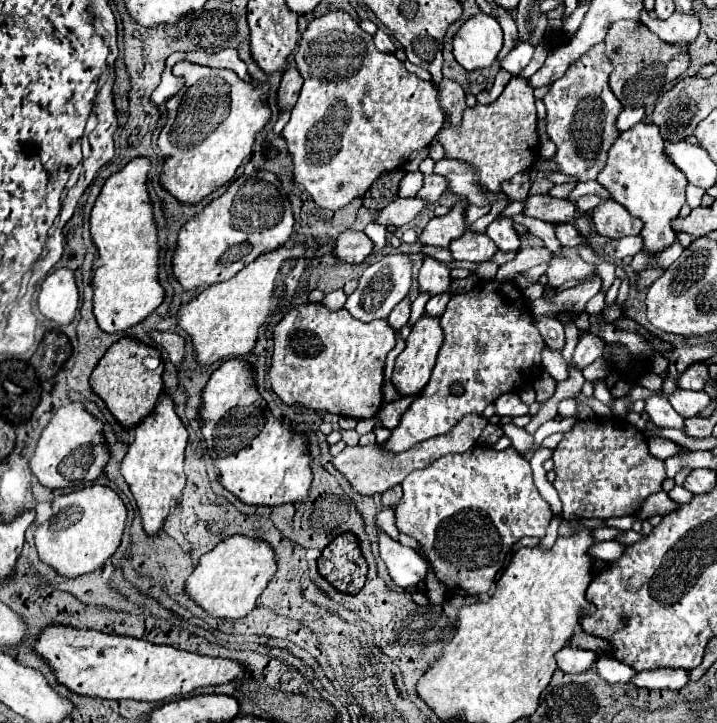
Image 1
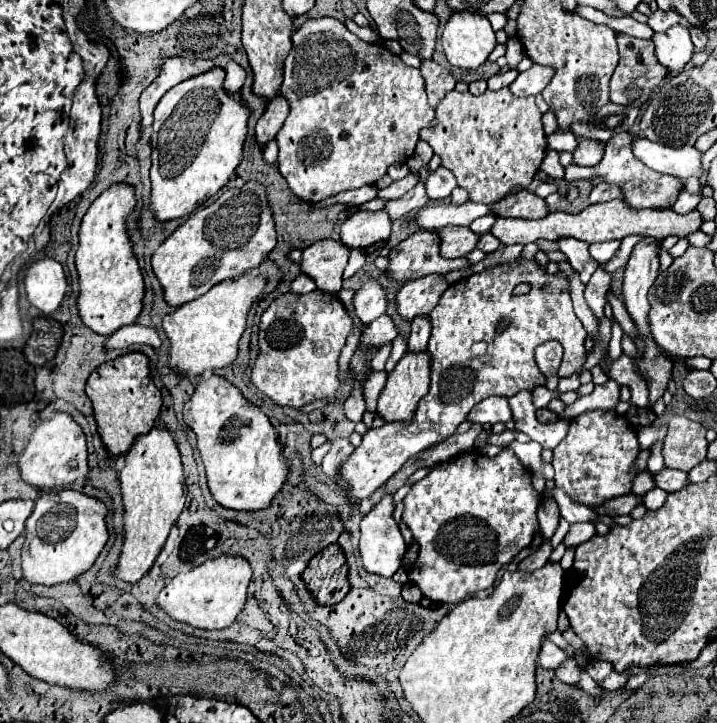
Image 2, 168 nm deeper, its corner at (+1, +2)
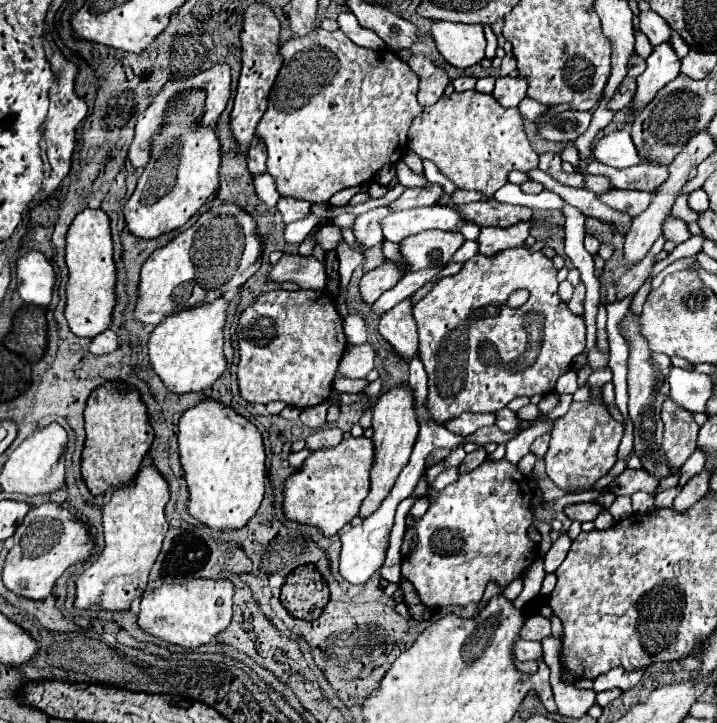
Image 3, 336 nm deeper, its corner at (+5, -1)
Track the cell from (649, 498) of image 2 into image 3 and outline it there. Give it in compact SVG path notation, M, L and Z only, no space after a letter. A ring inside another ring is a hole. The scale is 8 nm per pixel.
M634 493L632 495L632 509L634 509L634 513L654 511L654 497L648 493Z

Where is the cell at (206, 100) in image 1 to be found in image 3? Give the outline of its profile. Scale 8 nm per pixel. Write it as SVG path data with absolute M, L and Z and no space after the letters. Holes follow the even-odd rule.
M204 91L182 95L170 107L164 129L154 137L152 159L138 177L132 197L124 205L124 221L132 235L140 239L156 239L180 229L218 189L220 143L212 127L196 125L202 109Z

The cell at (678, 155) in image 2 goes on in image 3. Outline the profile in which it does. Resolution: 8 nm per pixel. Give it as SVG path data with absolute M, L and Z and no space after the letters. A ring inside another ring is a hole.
M628 129L617 130L598 139L592 147L592 159L610 167L632 167L638 163L648 163L636 153Z

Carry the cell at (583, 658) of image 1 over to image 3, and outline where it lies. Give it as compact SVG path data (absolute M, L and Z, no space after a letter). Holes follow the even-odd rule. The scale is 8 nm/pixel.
M518 639L514 643L514 651L512 651L516 661L536 661L538 657L542 657L542 645L538 641L524 641Z

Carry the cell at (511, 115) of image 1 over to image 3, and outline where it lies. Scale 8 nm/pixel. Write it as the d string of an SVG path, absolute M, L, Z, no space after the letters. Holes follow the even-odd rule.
M478 91L452 93L438 103L424 107L422 115L412 121L408 147L420 157L432 161L460 189L482 191L486 199L498 187L508 183L510 171L530 171L538 167L538 155L526 139L518 107L504 109L492 95Z

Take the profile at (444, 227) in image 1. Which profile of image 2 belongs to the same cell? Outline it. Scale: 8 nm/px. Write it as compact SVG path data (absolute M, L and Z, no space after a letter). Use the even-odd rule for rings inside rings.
M414 232L392 248L388 272L394 280L406 282L426 274L448 274L462 266L460 260L444 260L440 256L438 232Z

